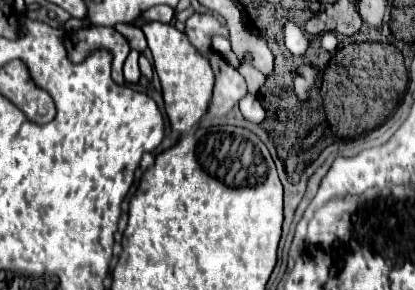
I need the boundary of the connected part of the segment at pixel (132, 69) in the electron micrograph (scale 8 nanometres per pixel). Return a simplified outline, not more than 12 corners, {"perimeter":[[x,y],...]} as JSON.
{"perimeter":[[130,51],[124,63],[126,83],[138,83],[138,53]]}

